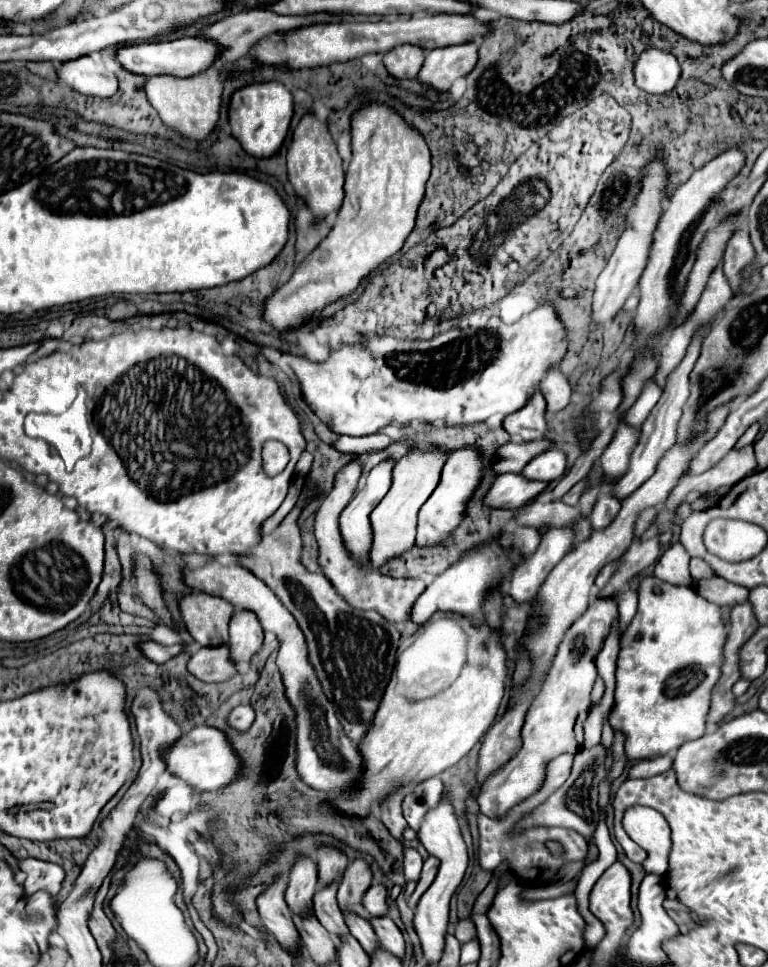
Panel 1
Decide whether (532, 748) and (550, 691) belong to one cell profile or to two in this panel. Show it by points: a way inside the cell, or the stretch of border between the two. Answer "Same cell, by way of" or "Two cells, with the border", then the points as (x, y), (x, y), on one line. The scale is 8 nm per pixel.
Same cell, by way of (555, 721)

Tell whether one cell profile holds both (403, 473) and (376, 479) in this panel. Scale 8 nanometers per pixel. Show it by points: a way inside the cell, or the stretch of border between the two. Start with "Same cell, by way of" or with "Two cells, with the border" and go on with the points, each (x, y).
Two cells, with the border (368, 559), (368, 548), (372, 543), (370, 516), (391, 488), (392, 472), (396, 462)

